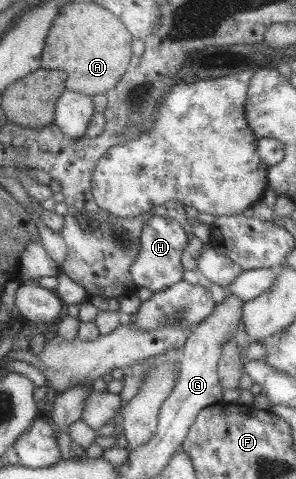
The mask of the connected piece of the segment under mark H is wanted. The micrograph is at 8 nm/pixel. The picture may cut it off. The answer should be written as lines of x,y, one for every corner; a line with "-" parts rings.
157,215
147,217
139,239
140,249
136,261
130,266
129,274
135,287
162,291
182,279
181,255
188,238
183,229
173,220

